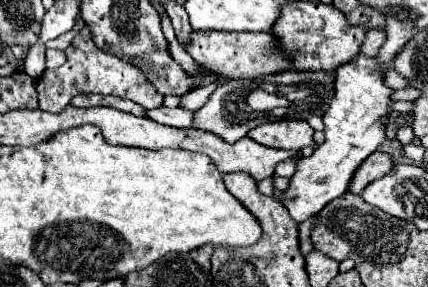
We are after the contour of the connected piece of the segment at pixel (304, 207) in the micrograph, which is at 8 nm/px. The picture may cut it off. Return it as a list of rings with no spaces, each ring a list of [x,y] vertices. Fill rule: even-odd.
[[[359,53],[335,71],[335,97],[323,115],[325,143],[317,147],[311,157],[301,157],[297,173],[289,179],[291,183],[283,197],[283,205],[287,205],[295,223],[301,225],[315,217],[329,201],[343,197],[347,193],[347,185],[351,185],[355,169],[359,169],[359,165],[385,141],[385,125],[381,119],[391,111],[391,95],[395,93],[395,89],[385,85],[387,69],[391,67],[381,67],[377,57]]]

